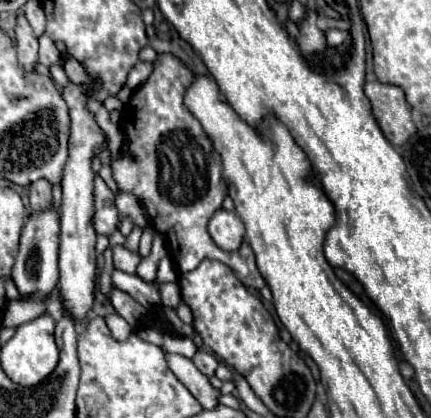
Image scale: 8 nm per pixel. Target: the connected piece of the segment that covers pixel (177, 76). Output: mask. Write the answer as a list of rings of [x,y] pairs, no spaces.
[[[171,54],[157,56],[153,74],[131,96],[129,118],[127,118],[129,122],[123,130],[125,132],[125,152],[117,160],[113,160],[113,166],[111,166],[113,178],[121,192],[133,194],[143,204],[155,230],[167,238],[167,242],[171,246],[171,250],[169,250],[171,260],[179,272],[189,272],[189,270],[197,268],[201,264],[201,260],[211,258],[211,260],[219,260],[219,262],[231,266],[235,276],[245,286],[261,290],[265,286],[265,280],[261,274],[257,274],[253,250],[249,246],[241,246],[235,252],[225,252],[219,246],[215,246],[215,242],[211,242],[211,236],[207,232],[207,222],[221,208],[221,204],[227,196],[227,186],[221,178],[221,158],[213,150],[211,140],[205,136],[201,124],[193,118],[193,114],[183,104],[183,92],[185,92],[185,86],[189,86],[191,78],[193,78],[193,74],[179,58],[175,58]]]

